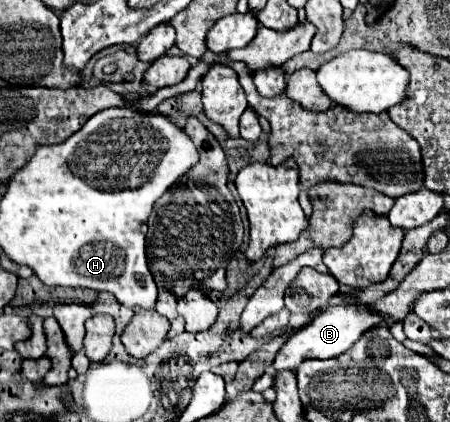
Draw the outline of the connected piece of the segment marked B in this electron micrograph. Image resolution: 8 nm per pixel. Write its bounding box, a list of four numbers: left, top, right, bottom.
[273,297,383,371]

